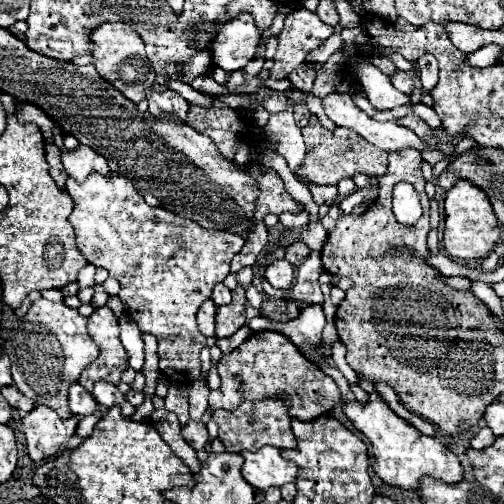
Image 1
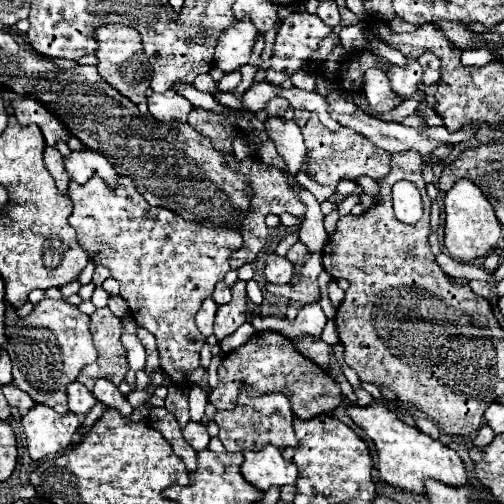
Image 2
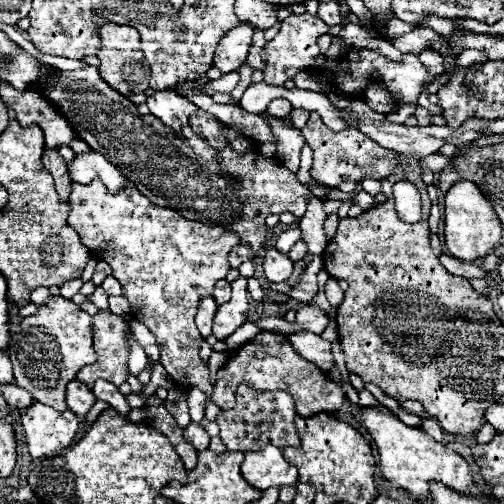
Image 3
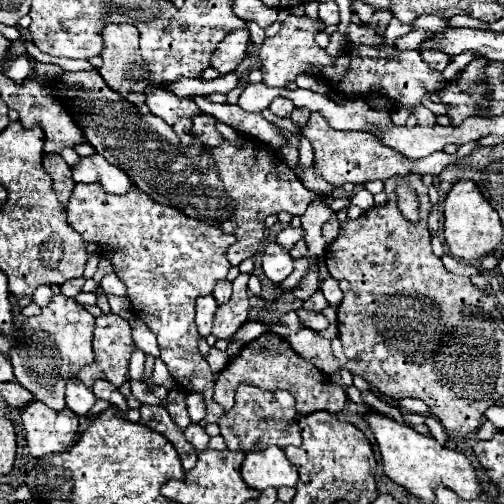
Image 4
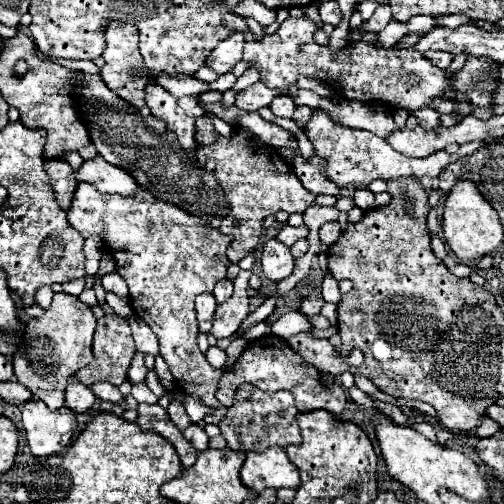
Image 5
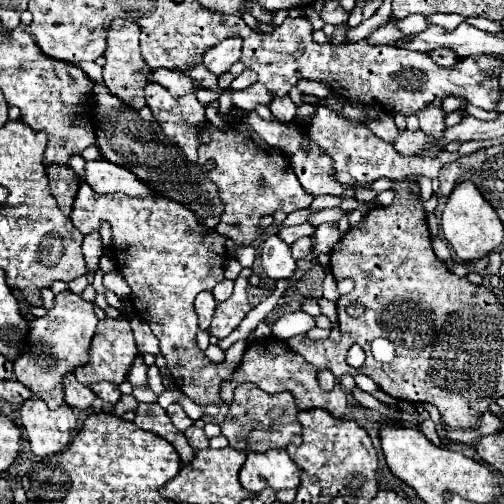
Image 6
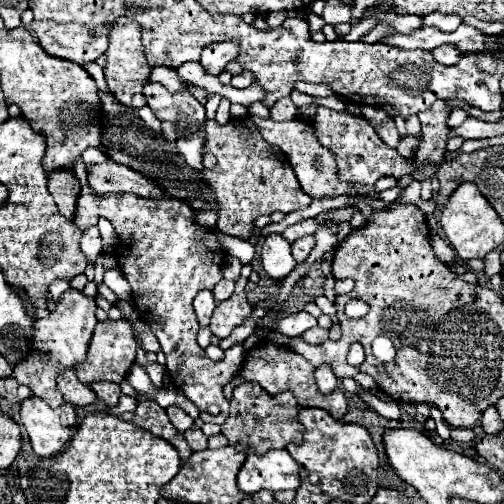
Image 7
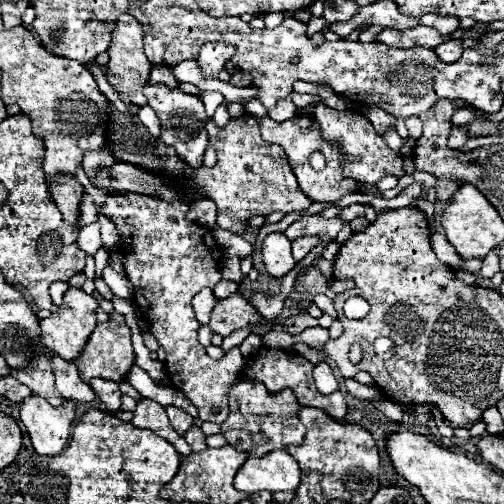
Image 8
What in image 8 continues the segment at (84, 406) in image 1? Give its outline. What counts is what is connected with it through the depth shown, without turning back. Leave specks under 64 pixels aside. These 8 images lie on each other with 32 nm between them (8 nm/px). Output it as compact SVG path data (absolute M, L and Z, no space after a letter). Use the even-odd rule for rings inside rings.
M54 356L50 362L52 362L54 374L56 374L56 388L58 388L58 392L62 394L64 400L86 404L86 402L92 402L96 398L90 384L86 384L80 378L74 362L64 362L58 356Z

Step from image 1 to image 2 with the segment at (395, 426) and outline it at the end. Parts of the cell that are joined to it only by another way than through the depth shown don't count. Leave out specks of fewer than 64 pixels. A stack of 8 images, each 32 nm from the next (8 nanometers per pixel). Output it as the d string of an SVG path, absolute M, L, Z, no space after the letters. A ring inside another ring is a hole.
M374 398L374 402L368 406L350 404L346 408L346 412L354 420L354 424L360 426L366 432L366 436L374 442L374 452L378 458L376 468L384 482L398 486L406 492L414 492L414 494L424 492L426 478L434 478L434 480L440 480L440 482L444 482L448 486L456 486L456 488L468 482L464 462L460 460L460 456L454 450L450 450L442 442L422 434L418 428L408 426L384 402Z

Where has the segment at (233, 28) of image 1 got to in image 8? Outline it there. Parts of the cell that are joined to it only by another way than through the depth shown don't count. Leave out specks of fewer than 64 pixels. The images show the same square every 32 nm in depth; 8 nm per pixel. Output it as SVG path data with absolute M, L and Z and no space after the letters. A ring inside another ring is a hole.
M208 42L200 50L198 64L206 76L218 76L218 72L226 66L226 62L234 56L234 46L232 44L222 44L222 42Z

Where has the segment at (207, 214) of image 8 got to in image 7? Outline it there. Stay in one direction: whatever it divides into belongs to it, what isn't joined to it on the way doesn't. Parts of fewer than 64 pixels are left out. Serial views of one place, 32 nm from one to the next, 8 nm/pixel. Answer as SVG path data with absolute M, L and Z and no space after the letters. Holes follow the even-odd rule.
M206 210L206 212L196 212L196 222L200 222L206 228L214 228L218 222L218 212Z

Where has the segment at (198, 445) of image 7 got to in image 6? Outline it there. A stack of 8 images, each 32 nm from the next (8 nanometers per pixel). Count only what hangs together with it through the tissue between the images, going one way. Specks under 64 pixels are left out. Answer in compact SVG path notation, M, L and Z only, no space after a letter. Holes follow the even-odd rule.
M192 424L192 428L188 428L188 430L184 432L184 436L186 436L186 440L190 442L190 446L192 446L194 450L204 450L204 448L208 448L208 438L206 438L206 434L204 434L204 430L202 430L200 426Z

